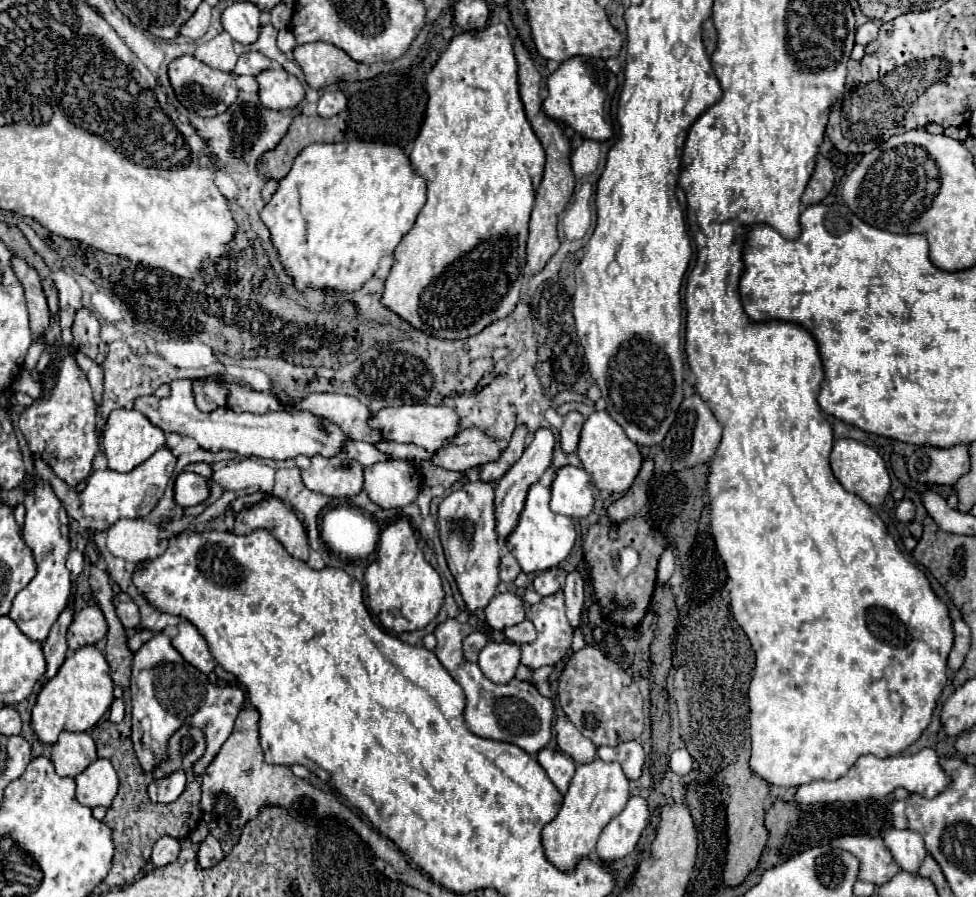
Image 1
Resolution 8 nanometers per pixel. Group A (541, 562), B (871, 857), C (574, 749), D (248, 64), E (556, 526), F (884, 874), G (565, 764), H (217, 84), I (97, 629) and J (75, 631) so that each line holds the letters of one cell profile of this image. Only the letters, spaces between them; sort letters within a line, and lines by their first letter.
A E
B F
C
D
G
H
I J

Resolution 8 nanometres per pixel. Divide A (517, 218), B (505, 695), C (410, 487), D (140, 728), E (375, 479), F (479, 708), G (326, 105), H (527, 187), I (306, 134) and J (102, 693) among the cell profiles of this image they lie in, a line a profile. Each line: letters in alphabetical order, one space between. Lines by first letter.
A H
B F
C E
D
G
I
J

